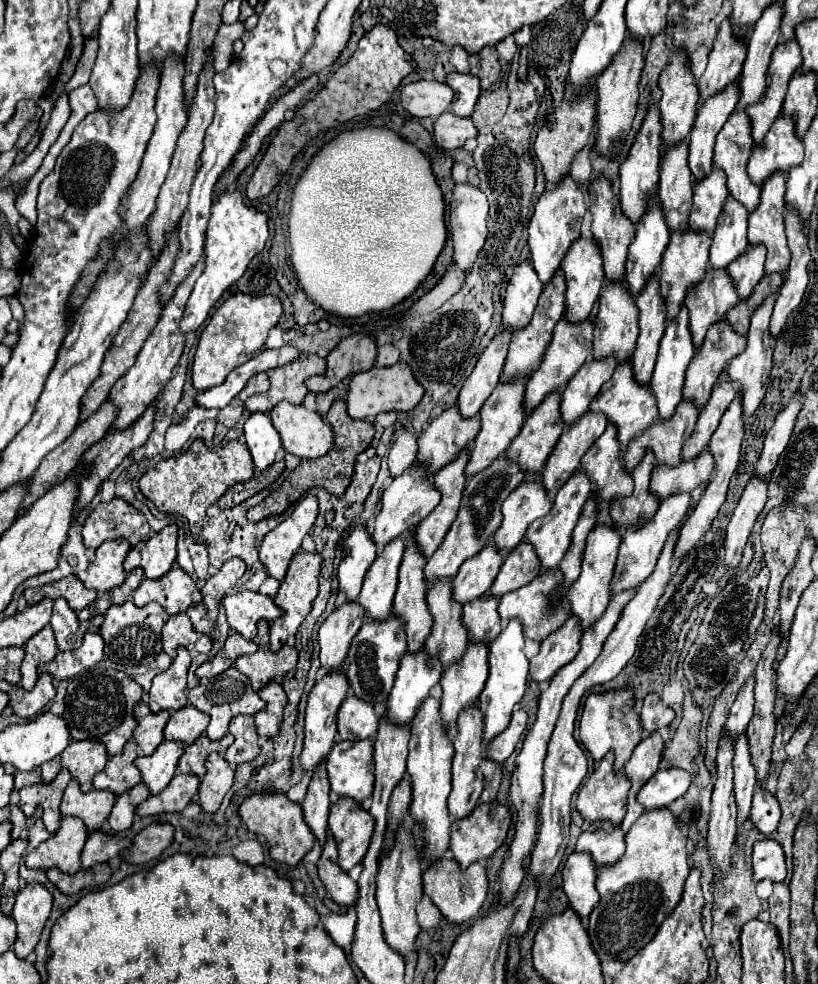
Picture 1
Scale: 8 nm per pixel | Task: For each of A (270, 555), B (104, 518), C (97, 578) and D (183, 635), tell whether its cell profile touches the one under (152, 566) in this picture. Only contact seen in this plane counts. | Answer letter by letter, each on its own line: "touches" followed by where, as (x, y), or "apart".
A: apart
B: touches (143, 541)
C: touches (125, 558)
D: apart

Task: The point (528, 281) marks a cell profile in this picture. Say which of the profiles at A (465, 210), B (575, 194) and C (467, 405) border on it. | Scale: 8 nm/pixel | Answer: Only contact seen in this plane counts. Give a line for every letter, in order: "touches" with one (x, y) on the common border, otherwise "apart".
A: apart
B: touches (535, 273)
C: touches (506, 329)

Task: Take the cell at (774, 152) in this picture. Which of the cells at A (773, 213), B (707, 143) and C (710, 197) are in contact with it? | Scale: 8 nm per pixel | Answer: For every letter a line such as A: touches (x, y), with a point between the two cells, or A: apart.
A: touches (770, 176)
B: apart
C: apart

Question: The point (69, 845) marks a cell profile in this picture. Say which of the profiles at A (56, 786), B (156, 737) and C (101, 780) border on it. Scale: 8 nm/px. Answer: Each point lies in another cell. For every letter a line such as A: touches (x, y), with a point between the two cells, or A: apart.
A: touches (58, 827)
B: apart
C: apart

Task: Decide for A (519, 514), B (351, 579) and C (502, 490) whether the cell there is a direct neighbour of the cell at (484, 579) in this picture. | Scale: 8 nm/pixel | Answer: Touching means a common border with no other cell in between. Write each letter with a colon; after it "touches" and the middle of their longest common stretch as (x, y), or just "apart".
A: touches (498, 549)
B: apart
C: touches (469, 559)

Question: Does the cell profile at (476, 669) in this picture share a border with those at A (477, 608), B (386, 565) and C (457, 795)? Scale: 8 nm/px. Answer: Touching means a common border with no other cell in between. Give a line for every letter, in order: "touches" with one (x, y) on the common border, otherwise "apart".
A: touches (479, 643)
B: apart
C: touches (458, 717)

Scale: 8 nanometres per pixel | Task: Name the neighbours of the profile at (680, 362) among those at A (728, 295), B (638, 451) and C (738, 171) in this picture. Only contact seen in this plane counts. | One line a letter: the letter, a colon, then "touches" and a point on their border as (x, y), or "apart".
A: touches (689, 328)
B: touches (671, 416)
C: apart

